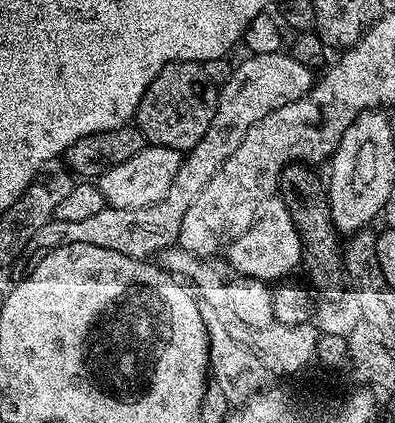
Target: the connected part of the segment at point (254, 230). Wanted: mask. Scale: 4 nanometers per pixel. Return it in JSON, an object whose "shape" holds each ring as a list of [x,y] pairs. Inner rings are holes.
{"shape":[[[271,197],[265,208],[256,216],[251,225],[237,240],[231,242],[225,250],[225,258],[235,268],[234,272],[241,277],[252,277],[258,281],[279,283],[296,268],[300,268],[303,259],[303,240],[293,227],[293,219],[285,207],[283,198]]]}

